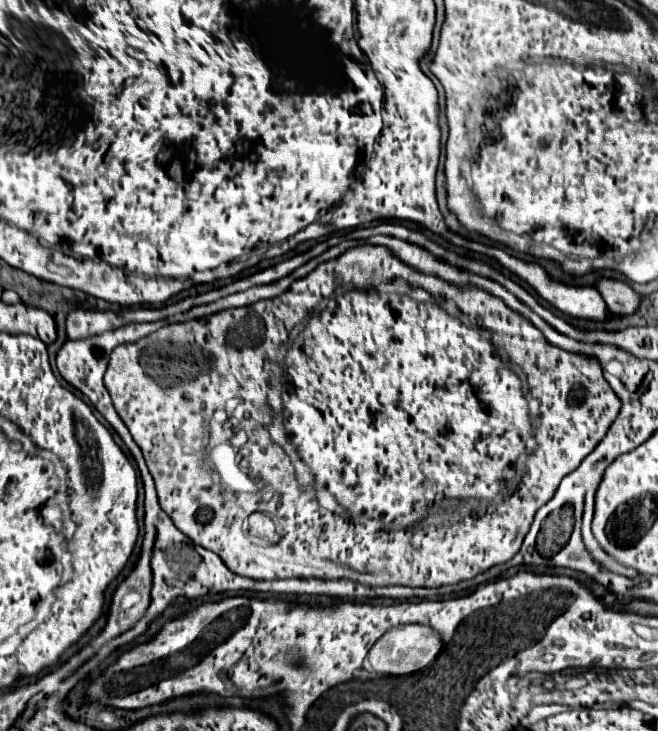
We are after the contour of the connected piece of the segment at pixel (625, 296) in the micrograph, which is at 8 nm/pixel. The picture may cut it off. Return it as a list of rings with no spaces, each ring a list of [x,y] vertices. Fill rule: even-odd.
[[[601,277],[595,287],[601,293],[601,297],[607,303],[607,309],[611,313],[633,313],[633,311],[637,311],[641,297],[627,283],[619,281],[619,279]]]

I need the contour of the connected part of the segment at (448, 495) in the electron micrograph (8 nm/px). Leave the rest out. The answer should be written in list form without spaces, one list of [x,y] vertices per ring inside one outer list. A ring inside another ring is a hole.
[[[359,245],[359,247],[351,247],[351,249],[347,249],[347,251],[345,251],[345,253],[343,253],[343,255],[339,255],[339,257],[337,257],[337,259],[331,259],[331,261],[325,261],[325,263],[319,263],[319,265],[317,265],[317,267],[315,267],[315,269],[313,269],[313,271],[311,271],[311,273],[309,273],[309,275],[307,275],[307,277],[303,277],[303,279],[297,279],[297,281],[293,281],[293,283],[291,283],[291,287],[289,287],[289,289],[287,289],[287,291],[285,291],[285,293],[281,293],[281,295],[279,295],[279,297],[273,297],[273,299],[263,299],[263,301],[257,301],[257,303],[253,303],[253,305],[247,305],[247,307],[235,307],[235,309],[223,309],[223,311],[217,311],[217,313],[211,313],[211,315],[207,315],[207,317],[201,317],[201,319],[191,319],[191,321],[185,321],[185,323],[171,323],[171,325],[165,325],[165,327],[161,327],[161,331],[155,331],[155,333],[151,333],[151,335],[147,335],[147,337],[143,337],[143,339],[139,339],[139,341],[137,341],[137,343],[127,343],[127,345],[119,345],[119,347],[115,347],[115,349],[113,349],[113,353],[111,353],[111,361],[109,361],[109,367],[107,367],[107,371],[105,371],[105,387],[107,387],[107,391],[109,391],[109,395],[111,395],[111,397],[113,397],[113,405],[115,405],[115,409],[117,409],[117,413],[119,413],[119,417],[121,417],[121,419],[123,419],[123,423],[125,423],[125,425],[127,425],[127,429],[129,429],[129,431],[131,431],[131,435],[133,435],[133,439],[135,439],[135,443],[137,443],[137,445],[139,445],[139,447],[141,447],[141,451],[143,451],[143,455],[145,455],[145,461],[147,461],[147,467],[149,467],[149,471],[151,471],[151,475],[153,475],[153,479],[155,479],[155,487],[157,487],[157,495],[159,495],[159,503],[161,503],[161,509],[163,509],[163,511],[165,511],[165,513],[167,513],[167,515],[169,515],[169,517],[171,517],[171,521],[173,521],[173,523],[175,523],[175,527],[179,527],[179,529],[181,529],[181,531],[183,531],[183,533],[185,533],[185,535],[187,535],[187,537],[189,537],[189,539],[191,539],[191,541],[193,541],[193,543],[197,543],[197,545],[201,545],[201,547],[205,547],[205,549],[209,549],[209,551],[213,551],[213,553],[217,553],[217,555],[219,555],[219,557],[221,557],[221,559],[223,559],[223,563],[225,563],[225,565],[227,565],[227,567],[229,567],[229,569],[231,569],[231,571],[233,571],[233,573],[239,573],[239,575],[243,575],[243,577],[251,577],[251,579],[259,579],[259,581],[273,581],[273,579],[351,579],[351,581],[355,581],[355,583],[361,583],[361,585],[369,585],[369,587],[389,587],[389,585],[407,585],[407,587],[443,587],[443,585],[455,585],[455,583],[461,583],[461,581],[467,581],[467,579],[473,579],[473,577],[477,577],[477,575],[479,575],[479,573],[485,573],[485,571],[489,571],[489,569],[491,569],[491,567],[495,567],[495,565],[503,565],[503,563],[507,563],[507,561],[509,561],[509,559],[513,559],[513,557],[515,557],[515,555],[517,555],[517,553],[519,553],[519,549],[521,549],[521,543],[523,543],[523,539],[525,539],[525,535],[527,535],[527,533],[529,533],[529,527],[531,527],[531,523],[533,523],[533,519],[532,519],[532,513],[533,513],[533,517],[535,517],[535,513],[537,513],[537,509],[539,509],[539,507],[543,507],[543,505],[545,505],[545,503],[547,503],[547,501],[551,501],[551,499],[553,499],[553,495],[555,495],[555,491],[557,491],[557,487],[559,487],[559,483],[561,483],[561,479],[563,479],[563,477],[565,477],[565,475],[569,475],[569,473],[571,473],[571,471],[575,471],[575,469],[577,469],[577,467],[579,467],[579,463],[581,463],[581,461],[583,461],[583,459],[585,459],[585,457],[587,457],[587,455],[589,455],[589,453],[591,453],[591,451],[593,451],[593,449],[595,449],[595,447],[597,447],[597,445],[599,445],[599,441],[601,441],[601,439],[603,439],[603,437],[605,437],[605,435],[607,435],[607,431],[609,431],[609,427],[611,427],[611,423],[613,423],[613,421],[615,421],[615,417],[617,417],[617,413],[619,413],[619,411],[621,411],[621,399],[619,399],[619,397],[617,397],[617,393],[615,393],[615,391],[613,391],[613,389],[611,389],[611,385],[609,385],[609,383],[607,383],[607,381],[605,381],[605,377],[603,377],[603,367],[601,367],[601,363],[599,363],[599,359],[597,359],[597,357],[593,357],[593,355],[581,355],[581,353],[569,353],[569,351],[565,351],[565,349],[561,349],[561,347],[553,347],[553,345],[551,345],[551,343],[549,343],[549,341],[547,341],[547,339],[545,339],[545,335],[543,335],[543,333],[541,333],[541,331],[539,331],[539,329],[537,329],[537,327],[535,327],[535,325],[533,325],[533,323],[531,323],[531,321],[529,321],[529,319],[525,319],[525,317],[523,317],[523,315],[521,315],[521,313],[517,313],[517,311],[513,311],[513,309],[509,309],[509,307],[507,307],[507,305],[505,305],[505,303],[503,303],[503,301],[501,301],[501,299],[499,299],[499,297],[495,297],[495,295],[491,295],[491,293],[487,293],[487,291],[483,291],[483,289],[479,289],[479,287],[475,287],[475,285],[471,285],[471,283],[467,283],[467,285],[463,285],[463,287],[461,287],[461,285],[455,285],[455,287],[453,287],[453,285],[451,285],[451,283],[447,283],[447,281],[443,281],[443,279],[437,279],[437,277],[435,277],[435,275],[427,275],[427,273],[421,273],[421,271],[419,271],[419,269],[415,269],[415,267],[409,267],[409,263],[405,263],[405,261],[401,261],[401,259],[399,259],[399,257],[397,257],[397,255],[393,255],[393,251],[391,251],[391,249],[389,249],[389,247],[377,247],[377,245]],[[393,277],[403,277],[403,279],[407,279],[407,281],[409,281],[409,283],[413,283],[413,285],[417,285],[417,287],[423,287],[423,289],[427,289],[427,291],[429,291],[429,293],[433,293],[433,295],[437,295],[437,297],[439,297],[439,295],[441,295],[441,297],[449,297],[449,299],[453,299],[453,301],[455,301],[455,303],[457,303],[457,305],[459,305],[459,309],[461,309],[461,311],[463,311],[463,313],[467,313],[467,315],[469,315],[469,317],[471,317],[471,323],[477,323],[477,325],[479,325],[479,327],[477,327],[477,325],[465,325],[465,323],[463,323],[463,321],[461,321],[461,319],[459,319],[459,317],[453,317],[453,315],[449,315],[449,313],[447,313],[447,311],[445,311],[445,309],[443,309],[443,307],[441,307],[441,305],[439,305],[439,303],[433,303],[433,305],[425,305],[425,303],[419,303],[419,301],[415,301],[415,299],[411,299],[411,297],[409,297],[409,295],[405,295],[405,293],[383,293],[383,291],[377,291],[377,289],[369,289],[369,291],[361,291],[361,289],[351,289],[351,291],[341,291],[341,293],[335,293],[335,297],[331,297],[331,299],[329,299],[329,301],[327,301],[327,307],[325,307],[325,309],[323,309],[323,311],[321,311],[321,313],[315,313],[315,315],[313,315],[313,317],[309,317],[309,311],[313,311],[313,307],[317,307],[317,303],[319,303],[319,301],[321,301],[321,295],[325,295],[325,297],[329,297],[329,295],[331,295],[331,293],[333,293],[333,291],[335,291],[335,285],[341,285],[341,283],[343,283],[343,285],[345,285],[345,287],[375,287],[375,285],[379,285],[379,283],[383,283],[383,281],[387,281],[387,279],[393,279]],[[307,317],[309,317],[309,321],[307,321],[307,327],[305,327],[305,329],[303,329],[303,331],[299,331],[299,335],[297,335],[297,337],[295,337],[295,339],[293,339],[293,343],[291,343],[291,347],[289,347],[289,349],[287,349],[287,348],[288,348],[288,344],[289,344],[289,339],[288,339],[288,338],[289,338],[289,335],[290,335],[290,331],[291,331],[291,329],[293,329],[293,327],[295,327],[295,325],[298,325],[298,324],[299,324],[299,323],[300,323],[300,322],[302,322],[302,321],[304,321],[304,320],[305,320],[305,319],[306,319],[306,318],[307,318]],[[265,341],[271,341],[271,343],[273,343],[273,347],[277,347],[277,345],[279,345],[279,346],[278,346],[278,347],[277,347],[277,348],[276,348],[276,349],[272,349],[272,350],[270,350],[270,351],[269,351],[269,353],[268,353],[268,355],[267,355],[267,359],[266,359],[266,361],[265,361],[265,356],[264,356],[264,354],[265,354],[265,353],[264,353],[264,351],[265,351],[265,349],[263,349],[263,348],[262,348],[262,346],[261,346],[261,345],[263,345],[263,343],[265,343]],[[495,343],[497,343],[497,347],[501,347],[501,351],[505,351],[505,355],[507,355],[507,357],[509,357],[509,359],[511,359],[511,361],[513,361],[513,363],[519,363],[519,365],[521,365],[521,369],[523,369],[523,371],[525,371],[525,375],[527,375],[527,381],[529,381],[529,389],[531,389],[531,395],[533,395],[533,397],[537,397],[537,399],[539,399],[539,401],[541,401],[541,417],[539,417],[539,419],[537,419],[537,425],[535,425],[535,427],[537,427],[537,435],[535,435],[535,437],[537,437],[537,447],[535,447],[535,451],[533,451],[533,455],[531,455],[531,459],[529,459],[529,475],[527,475],[527,477],[525,477],[525,479],[523,479],[523,483],[521,483],[521,485],[519,485],[519,489],[517,489],[517,493],[515,493],[515,495],[517,495],[517,497],[509,497],[509,499],[505,499],[505,501],[501,501],[501,503],[497,503],[497,505],[491,505],[491,507],[489,507],[489,513],[487,513],[487,515],[485,515],[485,517],[481,517],[481,519],[465,519],[465,521],[463,521],[463,523],[461,523],[461,521],[443,521],[443,525],[439,525],[439,523],[437,523],[437,525],[435,525],[435,523],[433,523],[433,519],[431,519],[431,521],[429,521],[429,523],[427,523],[427,515],[431,515],[431,513],[433,513],[433,515],[435,515],[435,513],[439,513],[439,511],[445,511],[445,513],[457,513],[457,515],[459,515],[459,511],[457,511],[457,501],[465,501],[465,499],[473,499],[473,501],[475,501],[475,503],[483,503],[483,505],[489,505],[489,503],[491,503],[491,501],[495,501],[495,499],[503,499],[503,497],[505,497],[505,495],[507,495],[507,481],[509,481],[509,479],[513,479],[513,477],[515,477],[515,473],[517,473],[517,471],[515,471],[515,467],[513,467],[513,465],[515,465],[515,461],[517,461],[517,459],[519,459],[519,457],[521,457],[521,455],[523,455],[523,453],[525,453],[525,451],[527,451],[527,449],[525,449],[525,441],[527,441],[527,439],[531,439],[531,437],[533,437],[533,421],[531,421],[531,415],[529,415],[529,405],[527,405],[527,397],[525,397],[525,393],[523,393],[523,381],[521,381],[521,379],[519,379],[519,373],[517,373],[517,371],[515,371],[515,369],[513,369],[513,367],[511,367],[511,365],[509,365],[509,361],[505,361],[505,359],[501,359],[501,355],[499,355],[499,351],[497,351],[497,347],[495,347]],[[269,405],[270,405],[270,406],[271,406],[271,407],[272,407],[272,408],[273,408],[273,409],[275,409],[275,410],[276,410],[276,411],[277,411],[277,412],[281,412],[281,411],[282,411],[282,410],[283,410],[283,427],[285,427],[285,437],[287,437],[287,445],[285,445],[285,447],[283,447],[283,449],[284,449],[284,451],[285,451],[285,452],[286,452],[286,453],[285,453],[285,452],[284,452],[284,451],[283,451],[283,450],[282,450],[282,449],[281,449],[281,446],[280,446],[280,445],[277,445],[277,444],[276,444],[276,443],[273,443],[273,442],[272,442],[272,441],[271,441],[271,438],[270,438],[270,434],[269,434],[269,431],[268,431],[268,429],[267,429],[267,428],[266,428],[266,427],[265,427],[265,425],[264,425],[264,422],[271,422],[271,421],[272,421],[272,420],[273,420],[273,416],[272,416],[272,414],[270,414],[270,413],[272,413],[272,409],[271,409],[271,407],[270,407],[270,406],[269,406]],[[226,406],[228,406],[228,407],[227,407],[227,408],[230,408],[230,407],[231,407],[231,408],[230,408],[230,416],[236,416],[236,420],[239,420],[239,421],[238,421],[238,422],[239,422],[239,423],[238,423],[238,424],[237,424],[237,425],[235,425],[235,426],[232,426],[232,424],[230,424],[230,421],[229,421],[229,420],[227,420],[227,421],[223,421],[223,422],[222,422],[222,421],[220,421],[220,419],[219,419],[219,416],[221,416],[221,415],[220,415],[220,414],[221,414],[221,413],[219,413],[219,411],[221,411],[221,410],[219,410],[219,409],[224,409],[224,410],[223,410],[223,411],[224,411],[224,413],[225,413],[225,412],[226,412],[226,415],[224,415],[224,416],[227,416],[227,411],[226,411]],[[242,422],[245,422],[245,424],[249,424],[249,426],[246,426],[246,427],[247,427],[247,434],[248,434],[248,441],[247,441],[247,443],[246,443],[246,444],[245,444],[245,445],[244,445],[244,446],[243,446],[243,447],[242,447],[242,448],[241,448],[241,449],[240,449],[240,451],[239,451],[239,453],[238,453],[238,454],[240,454],[240,455],[239,455],[239,456],[240,456],[240,457],[239,457],[239,462],[240,462],[240,463],[239,463],[239,467],[237,467],[237,470],[238,470],[238,468],[239,468],[239,470],[240,470],[240,468],[241,468],[241,469],[242,469],[242,470],[248,470],[248,469],[249,469],[249,470],[251,470],[251,471],[228,471],[228,456],[227,456],[227,454],[228,454],[228,444],[221,444],[221,445],[219,445],[219,446],[216,446],[216,447],[215,447],[215,448],[214,448],[214,449],[212,449],[212,450],[211,450],[211,451],[210,451],[210,452],[208,452],[208,453],[207,453],[207,447],[208,447],[208,444],[209,444],[209,442],[211,442],[211,440],[210,440],[210,439],[212,439],[212,438],[214,438],[214,439],[216,439],[216,438],[218,438],[218,435],[217,435],[217,434],[216,434],[216,435],[215,435],[215,436],[213,436],[213,435],[211,435],[211,436],[210,436],[210,430],[234,430],[234,432],[235,432],[235,431],[236,431],[236,428],[238,428],[238,427],[240,427],[240,423],[242,423]],[[291,453],[295,453],[295,455],[296,455],[296,453],[299,453],[299,457],[301,457],[301,459],[303,459],[303,463],[305,463],[305,465],[307,465],[307,467],[309,467],[309,469],[311,469],[311,473],[313,473],[313,475],[315,475],[315,478],[314,478],[314,483],[315,483],[315,487],[317,487],[317,489],[318,489],[318,490],[317,490],[317,494],[318,494],[318,497],[319,497],[319,498],[317,498],[317,499],[316,499],[316,491],[315,491],[315,489],[314,489],[314,488],[313,488],[313,486],[311,486],[311,485],[307,485],[307,486],[306,486],[306,489],[305,489],[305,490],[303,490],[303,489],[302,489],[302,488],[301,488],[301,486],[300,486],[300,485],[299,485],[299,483],[298,483],[298,482],[297,482],[297,480],[296,480],[296,478],[295,478],[295,475],[294,475],[294,467],[293,467],[293,465],[292,465],[292,464],[291,464],[291,461],[290,461],[290,459],[291,459],[291,457],[293,457],[293,455],[291,455]],[[248,474],[249,474],[249,475],[251,475],[251,474],[255,474],[255,476],[256,476],[256,475],[258,475],[258,477],[259,477],[259,478],[258,478],[258,477],[257,477],[257,478],[255,478],[255,480],[256,480],[256,481],[257,481],[257,482],[258,482],[258,483],[259,483],[259,487],[260,487],[260,490],[259,490],[259,491],[258,491],[258,492],[257,492],[257,494],[250,494],[250,493],[243,493],[243,494],[239,494],[239,495],[233,495],[233,493],[234,493],[234,492],[235,492],[235,493],[237,493],[237,482],[248,482]],[[269,491],[270,491],[270,492],[271,492],[271,493],[273,493],[273,499],[265,499],[265,495],[266,495],[266,494],[267,494],[267,492],[269,492]],[[357,511],[361,511],[361,515],[369,515],[369,519],[367,519],[367,521],[365,521],[365,519],[357,519]]]

